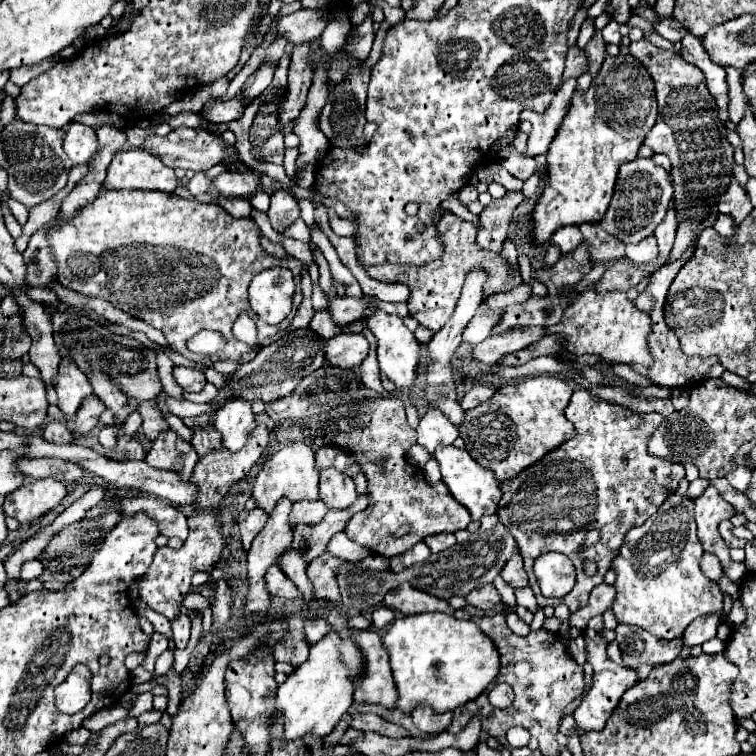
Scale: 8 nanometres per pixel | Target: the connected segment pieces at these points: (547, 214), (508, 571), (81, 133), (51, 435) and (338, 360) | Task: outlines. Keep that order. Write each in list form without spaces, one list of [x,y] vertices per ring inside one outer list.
[[[606,56],[588,92],[574,96],[572,108],[548,148],[548,182],[532,212],[534,246],[546,244],[562,226],[604,218],[620,164],[636,158],[656,116],[656,92],[646,68],[632,56]]]
[[[514,556],[500,574],[512,588],[526,588],[528,586],[528,574],[522,566],[522,556]]]
[[[80,122],[68,124],[66,138],[64,138],[64,152],[74,164],[84,164],[90,160],[90,156],[96,152],[98,138],[96,130],[90,126],[84,126]]]
[[[50,422],[50,424],[46,424],[42,438],[46,442],[54,442],[54,444],[70,444],[72,442],[72,432],[62,422]]]
[[[338,334],[324,346],[326,362],[334,368],[354,370],[368,354],[368,340],[362,334]]]

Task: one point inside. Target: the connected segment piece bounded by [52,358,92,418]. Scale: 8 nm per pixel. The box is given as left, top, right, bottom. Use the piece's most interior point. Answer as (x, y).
(72, 386)

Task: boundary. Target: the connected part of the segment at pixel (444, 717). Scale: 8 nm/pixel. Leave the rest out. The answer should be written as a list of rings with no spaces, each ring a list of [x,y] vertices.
[[[418,704],[414,710],[412,710],[412,720],[414,724],[426,732],[426,734],[438,734],[438,732],[444,732],[444,728],[452,722],[452,712],[442,712],[442,714],[436,714],[436,712],[430,712],[430,706],[428,704]]]

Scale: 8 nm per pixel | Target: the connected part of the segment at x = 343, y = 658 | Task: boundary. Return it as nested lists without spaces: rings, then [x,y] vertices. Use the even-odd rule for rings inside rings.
[[[330,630],[320,642],[316,642],[310,648],[310,656],[308,660],[298,666],[284,684],[278,686],[276,692],[276,708],[274,712],[282,712],[284,714],[284,740],[296,740],[302,738],[306,730],[312,730],[316,736],[328,736],[332,732],[332,728],[338,724],[338,720],[348,712],[348,708],[352,706],[352,694],[354,694],[354,686],[356,680],[364,674],[364,656],[358,648],[358,644],[354,644],[354,640],[350,638],[340,638],[338,632]]]

